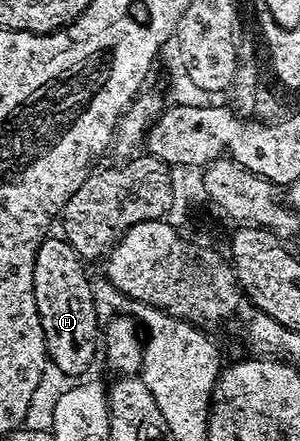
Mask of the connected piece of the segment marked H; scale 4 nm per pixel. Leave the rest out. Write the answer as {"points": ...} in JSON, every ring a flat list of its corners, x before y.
{"points":[[48,238,41,242,33,262,33,294,37,298,37,314,45,334,47,359,71,378,79,378,95,360,95,339,101,336,101,321,91,293,92,281,87,281,83,257,73,250,65,238]]}

